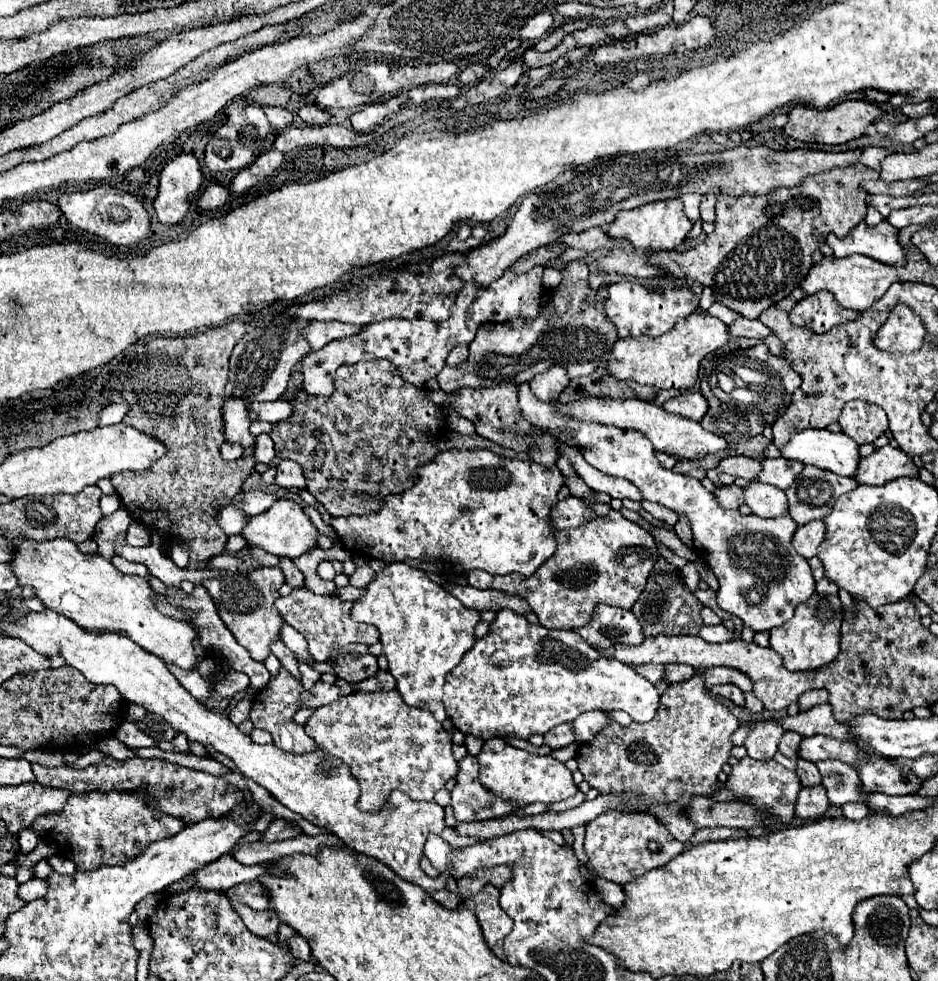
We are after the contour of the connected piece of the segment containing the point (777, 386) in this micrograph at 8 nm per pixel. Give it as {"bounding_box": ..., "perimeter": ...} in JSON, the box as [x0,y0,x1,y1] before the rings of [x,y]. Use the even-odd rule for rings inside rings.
{"bounding_box":[700,342,800,444],"perimeter":[[[760,342],[746,350],[734,350],[722,356],[708,356],[702,362],[702,384],[700,392],[708,400],[708,412],[702,418],[702,428],[722,436],[728,444],[740,444],[748,438],[762,434],[764,426],[774,422],[790,406],[794,390],[800,388],[800,376],[780,356],[772,356]],[[734,370],[758,370],[758,382],[752,378],[744,380]],[[734,376],[734,380],[730,378]]]}

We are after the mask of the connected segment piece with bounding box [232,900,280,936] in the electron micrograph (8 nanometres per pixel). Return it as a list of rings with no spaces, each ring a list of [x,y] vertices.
[[[232,900],[232,908],[238,912],[238,916],[244,920],[244,924],[248,926],[248,930],[252,934],[258,934],[258,936],[268,936],[268,934],[274,934],[278,932],[278,916],[274,910],[266,910],[266,912],[256,912],[252,910],[250,906],[246,904],[238,904]]]

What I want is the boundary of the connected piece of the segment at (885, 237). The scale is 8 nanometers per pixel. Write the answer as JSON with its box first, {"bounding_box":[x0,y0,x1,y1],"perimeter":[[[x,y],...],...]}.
{"bounding_box":[826,220,904,264],"perimeter":[[[882,220],[878,226],[868,226],[860,222],[846,238],[834,234],[826,236],[828,246],[834,250],[836,258],[846,258],[852,254],[864,254],[884,264],[904,264],[904,250],[898,244],[898,228]]]}

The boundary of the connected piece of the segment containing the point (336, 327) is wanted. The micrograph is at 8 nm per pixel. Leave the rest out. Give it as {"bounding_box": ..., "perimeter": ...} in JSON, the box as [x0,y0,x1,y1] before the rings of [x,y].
{"bounding_box":[302,320,364,350],"perimeter":[[[312,320],[310,326],[306,326],[306,328],[302,330],[302,336],[310,342],[312,350],[320,350],[322,346],[326,346],[326,344],[332,342],[332,340],[346,338],[346,336],[354,336],[354,334],[362,332],[362,328],[364,328],[364,326],[344,324],[344,322],[334,322],[334,320],[328,320],[328,322]]]}

